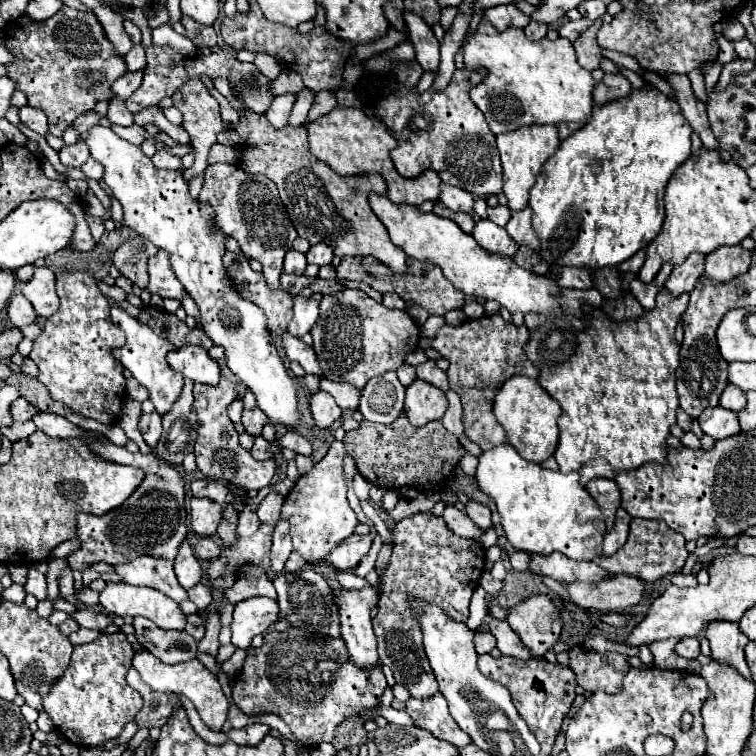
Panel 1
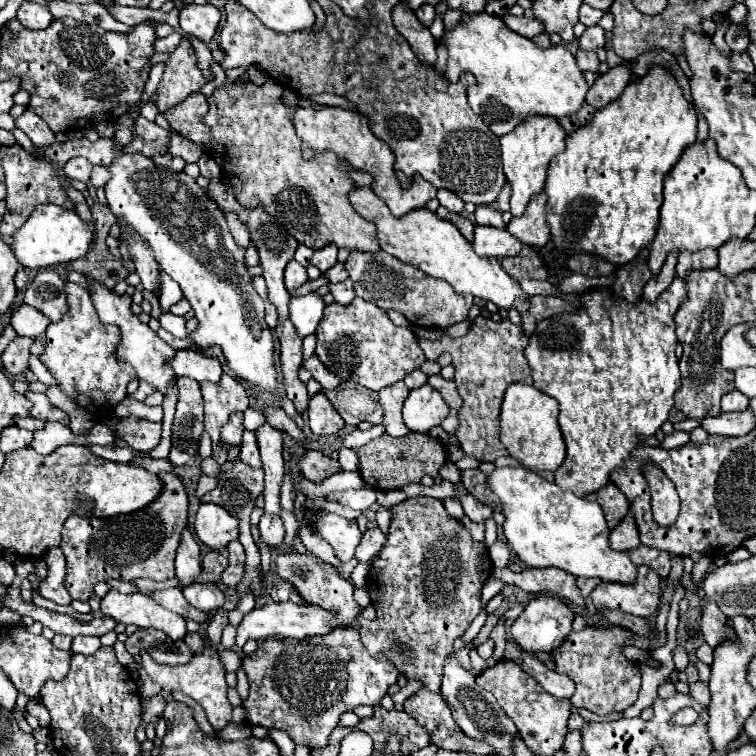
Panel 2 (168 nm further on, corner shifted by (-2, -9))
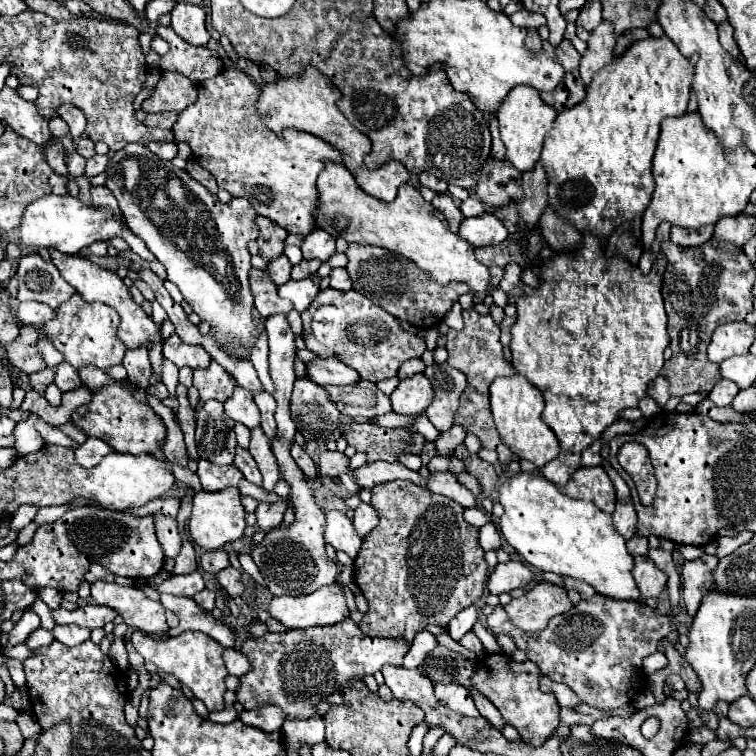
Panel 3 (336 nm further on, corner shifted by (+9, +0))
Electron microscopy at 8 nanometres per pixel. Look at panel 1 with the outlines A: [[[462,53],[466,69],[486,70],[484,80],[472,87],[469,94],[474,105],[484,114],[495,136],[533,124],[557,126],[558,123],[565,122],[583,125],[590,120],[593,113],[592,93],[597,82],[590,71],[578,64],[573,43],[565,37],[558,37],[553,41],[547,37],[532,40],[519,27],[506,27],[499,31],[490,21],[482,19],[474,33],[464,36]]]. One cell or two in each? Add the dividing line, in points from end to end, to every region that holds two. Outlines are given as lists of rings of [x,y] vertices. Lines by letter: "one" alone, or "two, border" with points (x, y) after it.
A: one

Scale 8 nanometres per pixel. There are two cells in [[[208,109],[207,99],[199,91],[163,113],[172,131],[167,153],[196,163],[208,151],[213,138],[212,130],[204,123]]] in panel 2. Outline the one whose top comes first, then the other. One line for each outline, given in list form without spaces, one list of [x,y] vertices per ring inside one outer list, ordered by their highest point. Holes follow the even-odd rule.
[[[201,92],[187,96],[179,105],[164,112],[172,132],[184,136],[198,145],[203,152],[211,147],[212,130],[204,123],[204,116],[208,113],[207,99]]]
[[[172,132],[167,153],[170,153],[171,156],[182,158],[187,163],[196,163],[203,155],[203,151],[198,145],[175,132]]]

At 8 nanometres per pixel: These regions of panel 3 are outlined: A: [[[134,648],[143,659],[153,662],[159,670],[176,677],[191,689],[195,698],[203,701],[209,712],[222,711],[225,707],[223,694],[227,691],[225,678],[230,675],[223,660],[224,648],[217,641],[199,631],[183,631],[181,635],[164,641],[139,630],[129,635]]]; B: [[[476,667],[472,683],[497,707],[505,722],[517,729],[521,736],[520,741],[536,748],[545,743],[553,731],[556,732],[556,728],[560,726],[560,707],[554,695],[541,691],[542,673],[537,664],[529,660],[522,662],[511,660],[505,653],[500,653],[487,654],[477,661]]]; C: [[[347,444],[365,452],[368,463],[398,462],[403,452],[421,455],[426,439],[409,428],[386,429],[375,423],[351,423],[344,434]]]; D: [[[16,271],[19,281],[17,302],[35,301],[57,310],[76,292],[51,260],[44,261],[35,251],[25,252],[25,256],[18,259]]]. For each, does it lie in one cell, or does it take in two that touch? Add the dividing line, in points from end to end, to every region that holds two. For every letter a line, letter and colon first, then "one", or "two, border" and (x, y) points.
A: one
B: one
C: one
D: one

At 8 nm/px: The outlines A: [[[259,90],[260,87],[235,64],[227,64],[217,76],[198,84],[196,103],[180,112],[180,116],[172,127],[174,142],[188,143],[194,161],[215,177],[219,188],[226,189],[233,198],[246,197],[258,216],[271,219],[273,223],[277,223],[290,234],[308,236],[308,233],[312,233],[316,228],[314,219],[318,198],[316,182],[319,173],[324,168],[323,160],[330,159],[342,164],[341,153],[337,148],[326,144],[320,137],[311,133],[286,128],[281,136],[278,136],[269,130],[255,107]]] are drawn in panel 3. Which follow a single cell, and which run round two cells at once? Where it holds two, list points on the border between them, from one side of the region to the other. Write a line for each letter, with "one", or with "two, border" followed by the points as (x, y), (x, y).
A: one

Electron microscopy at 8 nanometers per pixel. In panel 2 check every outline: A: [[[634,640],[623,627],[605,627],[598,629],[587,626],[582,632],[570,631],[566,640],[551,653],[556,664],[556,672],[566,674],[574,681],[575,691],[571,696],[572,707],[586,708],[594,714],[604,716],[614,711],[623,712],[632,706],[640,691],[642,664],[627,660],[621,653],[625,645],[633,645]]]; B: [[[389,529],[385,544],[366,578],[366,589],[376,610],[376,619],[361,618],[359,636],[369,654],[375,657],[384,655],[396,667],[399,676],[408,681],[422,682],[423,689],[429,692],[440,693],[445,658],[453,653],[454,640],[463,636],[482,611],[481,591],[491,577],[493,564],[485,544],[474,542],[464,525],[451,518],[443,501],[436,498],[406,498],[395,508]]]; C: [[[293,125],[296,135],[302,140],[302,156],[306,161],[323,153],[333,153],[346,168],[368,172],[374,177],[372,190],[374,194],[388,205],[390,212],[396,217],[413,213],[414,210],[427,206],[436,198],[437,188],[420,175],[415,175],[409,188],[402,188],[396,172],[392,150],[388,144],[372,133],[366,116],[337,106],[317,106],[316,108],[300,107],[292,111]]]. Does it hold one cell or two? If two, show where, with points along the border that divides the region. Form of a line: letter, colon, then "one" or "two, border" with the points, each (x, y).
A: one
B: one
C: one

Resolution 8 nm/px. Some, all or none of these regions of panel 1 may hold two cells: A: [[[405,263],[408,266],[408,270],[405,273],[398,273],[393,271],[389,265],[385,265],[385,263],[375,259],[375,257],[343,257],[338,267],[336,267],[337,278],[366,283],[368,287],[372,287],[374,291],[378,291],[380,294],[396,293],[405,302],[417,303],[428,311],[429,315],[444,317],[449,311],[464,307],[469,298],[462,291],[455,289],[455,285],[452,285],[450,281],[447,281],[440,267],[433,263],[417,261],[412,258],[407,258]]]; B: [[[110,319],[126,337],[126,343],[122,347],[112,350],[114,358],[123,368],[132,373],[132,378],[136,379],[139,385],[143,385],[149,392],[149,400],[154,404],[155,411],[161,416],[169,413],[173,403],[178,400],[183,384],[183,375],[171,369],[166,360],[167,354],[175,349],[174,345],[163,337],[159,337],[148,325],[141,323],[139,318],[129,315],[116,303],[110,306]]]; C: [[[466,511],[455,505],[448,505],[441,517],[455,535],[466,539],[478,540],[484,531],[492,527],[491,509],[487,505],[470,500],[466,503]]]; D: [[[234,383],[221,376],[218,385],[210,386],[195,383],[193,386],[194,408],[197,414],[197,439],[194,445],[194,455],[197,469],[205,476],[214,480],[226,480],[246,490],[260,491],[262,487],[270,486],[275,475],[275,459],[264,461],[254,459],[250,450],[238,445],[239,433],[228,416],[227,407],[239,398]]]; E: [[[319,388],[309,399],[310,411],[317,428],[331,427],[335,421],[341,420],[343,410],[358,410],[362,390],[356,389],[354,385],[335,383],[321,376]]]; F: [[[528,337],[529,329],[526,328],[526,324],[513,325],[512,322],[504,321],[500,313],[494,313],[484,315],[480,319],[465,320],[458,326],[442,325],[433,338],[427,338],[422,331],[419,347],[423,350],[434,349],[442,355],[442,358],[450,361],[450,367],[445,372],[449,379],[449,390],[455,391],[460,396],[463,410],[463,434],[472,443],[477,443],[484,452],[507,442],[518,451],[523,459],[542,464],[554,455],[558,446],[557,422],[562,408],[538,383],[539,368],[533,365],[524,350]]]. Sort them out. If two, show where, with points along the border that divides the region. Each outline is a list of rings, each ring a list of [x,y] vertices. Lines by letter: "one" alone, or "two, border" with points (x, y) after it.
A: one
B: one
C: two, border (466, 511), (469, 518), (483, 531)
D: one
E: two, border (320, 390), (326, 392), (342, 410)
F: two, border (536, 379), (516, 374), (510, 376), (495, 392), (492, 411), (503, 428), (506, 441)

